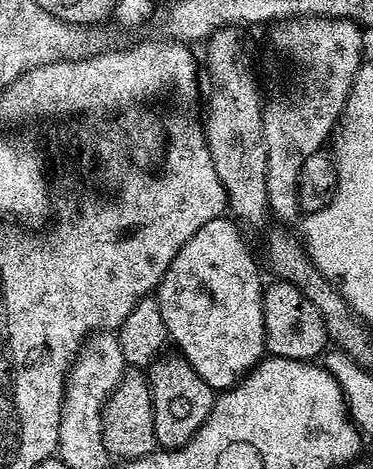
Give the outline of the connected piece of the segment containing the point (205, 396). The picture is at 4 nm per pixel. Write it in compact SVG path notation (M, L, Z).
M171 353L156 358L149 367L155 441L164 450L176 450L185 445L201 424L205 424L217 397L217 391L205 384L182 356Z

